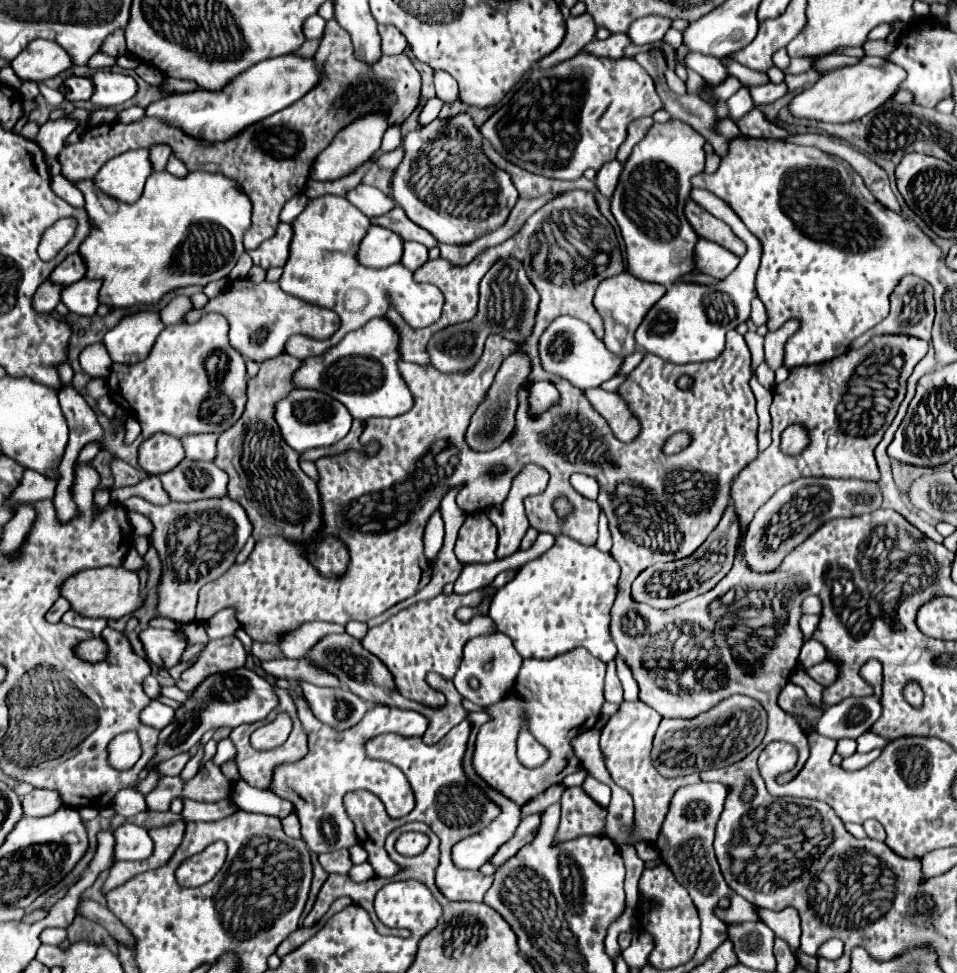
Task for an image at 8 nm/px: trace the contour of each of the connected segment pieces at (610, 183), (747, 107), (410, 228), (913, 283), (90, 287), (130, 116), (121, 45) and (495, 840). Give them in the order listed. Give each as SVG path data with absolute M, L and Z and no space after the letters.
M612 160L608 164L604 164L600 170L598 170L598 176L596 176L596 186L598 190L604 194L604 196L612 196L616 184L618 184L618 178L620 178L620 172L622 172L622 164L618 160Z
M740 88L740 90L728 100L728 108L730 108L730 116L732 116L734 120L754 108L754 103L748 88Z
M396 206L396 208L390 210L386 216L380 216L378 220L372 220L372 222L382 224L384 228L390 228L392 232L400 234L404 240L420 242L420 244L424 244L426 248L438 246L438 242L434 240L434 236L432 236L428 230L420 228L418 224L414 224L414 222L406 216L406 212L404 212L400 206Z
M904 276L902 282L896 286L896 290L890 296L890 314L884 318L878 326L874 326L870 332L862 334L858 340L854 340L852 348L858 350L866 342L870 342L872 336L878 334L906 334L906 336L916 336L922 340L930 340L930 330L934 322L934 298L932 298L932 288L926 280L918 276Z
M82 278L70 286L64 286L62 302L68 306L70 312L76 312L80 316L92 316L100 306L98 302L100 286L102 286L102 280Z
M132 106L132 108L126 108L126 110L118 112L118 122L122 120L122 124L130 124L130 122L138 120L138 116L142 116L142 114L144 114L144 110L142 110L142 108Z
M118 30L106 38L106 44L102 46L102 52L110 56L122 56L126 52L126 42L124 42L124 30Z
M494 788L484 790L484 792L490 794L490 800L494 800L502 808L502 816L498 816L498 820L494 820L494 824L490 824L490 828L484 828L478 836L460 840L454 846L452 856L458 868L478 870L480 866L484 866L498 852L498 848L514 836L520 824L522 806L518 806L516 802L512 802L510 798L506 798Z

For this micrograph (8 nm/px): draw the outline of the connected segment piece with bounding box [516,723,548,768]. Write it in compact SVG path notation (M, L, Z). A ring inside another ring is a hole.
M525 723L518 734L516 746L518 746L518 760L521 763L526 762L526 764L522 764L527 768L530 768L530 762L544 761L544 755L548 755L545 747L532 738Z

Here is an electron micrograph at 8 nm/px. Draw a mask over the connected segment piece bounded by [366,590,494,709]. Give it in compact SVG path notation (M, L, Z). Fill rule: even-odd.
M478 590L470 592L468 596L436 596L426 602L412 604L404 608L402 612L388 618L384 624L370 628L366 634L366 650L370 650L374 656L378 656L394 674L398 690L410 698L432 709L440 709L446 703L445 696L432 690L424 676L426 672L438 672L444 678L454 678L454 672L458 670L458 664L462 660L462 648L468 640L474 636L486 634L494 630L494 622L486 616L474 616L468 622L462 622L456 618L456 610L462 606L478 606L482 598L492 596L490 590Z

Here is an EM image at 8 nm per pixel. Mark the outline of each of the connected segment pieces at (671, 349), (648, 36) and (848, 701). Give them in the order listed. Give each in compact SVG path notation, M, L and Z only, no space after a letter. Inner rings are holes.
M692 188L690 198L704 210L708 210L712 216L726 222L732 228L732 232L746 244L748 252L740 259L742 262L736 266L736 270L716 284L694 284L694 282L672 284L670 290L658 300L658 304L650 308L646 320L642 320L642 324L638 326L636 342L640 344L640 348L658 354L662 360L674 364L708 362L722 354L726 344L726 332L734 330L738 324L750 318L750 302L756 296L754 278L762 255L760 240L748 228L744 228L742 220L738 220L736 212L730 210L730 206L724 204L724 200L700 188Z
M646 16L646 18L638 18L626 34L634 40L634 44L648 44L662 40L670 24L672 22L664 16Z
M874 690L872 696L850 696L824 710L822 718L816 722L816 732L832 740L858 738L872 728L880 714L880 690Z

